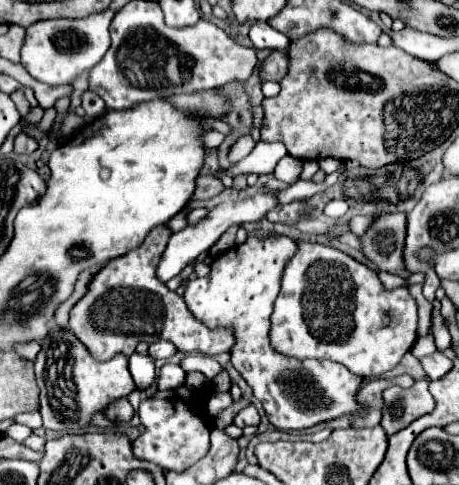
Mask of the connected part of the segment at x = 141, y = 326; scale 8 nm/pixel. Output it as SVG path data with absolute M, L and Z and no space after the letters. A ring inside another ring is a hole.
M160 225L148 233L144 243L124 257L112 259L92 279L88 293L74 305L70 313L70 329L90 349L96 359L108 359L116 353L132 355L138 341L152 343L154 337L172 341L180 351L220 355L230 351L234 337L230 329L208 329L188 313L184 297L156 281L156 265L168 243L168 227Z

